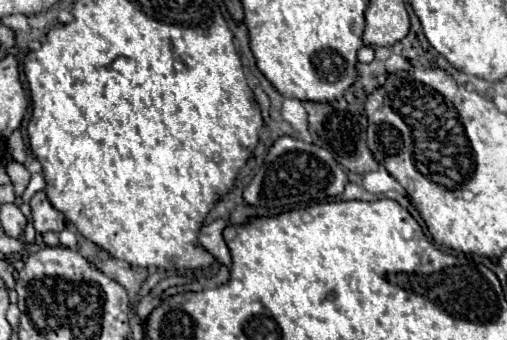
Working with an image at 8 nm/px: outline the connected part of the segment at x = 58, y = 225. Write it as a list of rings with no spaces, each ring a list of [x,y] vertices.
[[[44,192],[34,194],[34,198],[30,200],[30,208],[32,208],[30,220],[38,234],[46,234],[46,232],[60,234],[66,228],[64,216],[50,204],[50,200],[46,198]]]

